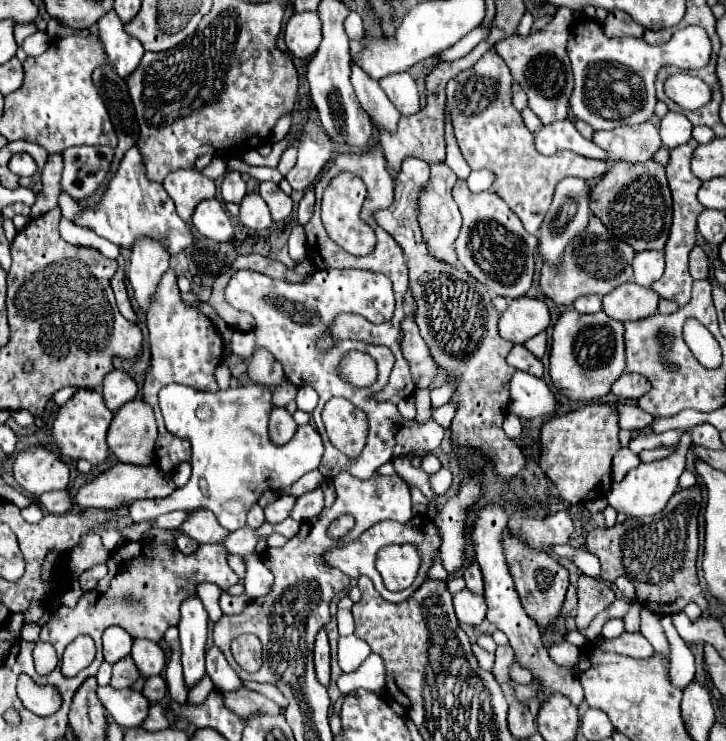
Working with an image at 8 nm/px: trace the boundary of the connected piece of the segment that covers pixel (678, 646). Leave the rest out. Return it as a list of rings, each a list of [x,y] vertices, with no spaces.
[[[669,615],[660,618],[663,631],[669,641],[669,651],[671,651],[671,683],[677,685],[679,689],[685,689],[685,685],[695,677],[695,657],[687,643],[679,637],[677,629],[673,627],[673,621]]]

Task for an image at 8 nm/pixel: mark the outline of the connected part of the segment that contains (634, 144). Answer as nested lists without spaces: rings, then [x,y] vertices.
[[[649,121],[631,127],[623,125],[613,131],[597,131],[593,133],[593,141],[607,151],[607,159],[613,163],[643,163],[653,159],[661,147],[657,127]]]

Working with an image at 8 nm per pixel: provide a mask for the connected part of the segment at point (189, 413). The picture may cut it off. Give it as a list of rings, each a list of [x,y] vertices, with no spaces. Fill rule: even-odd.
[[[173,383],[173,385],[165,385],[165,389],[161,389],[159,407],[161,407],[167,431],[181,437],[181,439],[191,441],[193,475],[185,487],[175,489],[175,493],[169,495],[167,499],[135,501],[131,505],[131,515],[129,515],[131,523],[149,521],[153,517],[159,517],[163,513],[177,511],[177,509],[191,511],[197,507],[205,507],[205,509],[211,509],[215,513],[217,521],[225,529],[235,531],[241,525],[245,525],[245,515],[247,515],[249,507],[261,497],[263,485],[267,485],[267,489],[271,489],[273,493],[281,493],[281,491],[289,489],[301,475],[305,475],[307,471],[319,469],[321,457],[325,453],[323,439],[309,423],[299,425],[297,435],[293,435],[293,439],[283,447],[277,447],[269,441],[267,423],[269,423],[269,413],[271,413],[271,389],[261,387],[261,385],[241,385],[241,387],[229,387],[227,391],[203,393],[203,391],[195,391],[191,387],[185,387],[185,385]]]

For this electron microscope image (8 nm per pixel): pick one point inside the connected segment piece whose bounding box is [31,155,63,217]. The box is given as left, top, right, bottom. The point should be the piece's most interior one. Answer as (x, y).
(51, 175)

